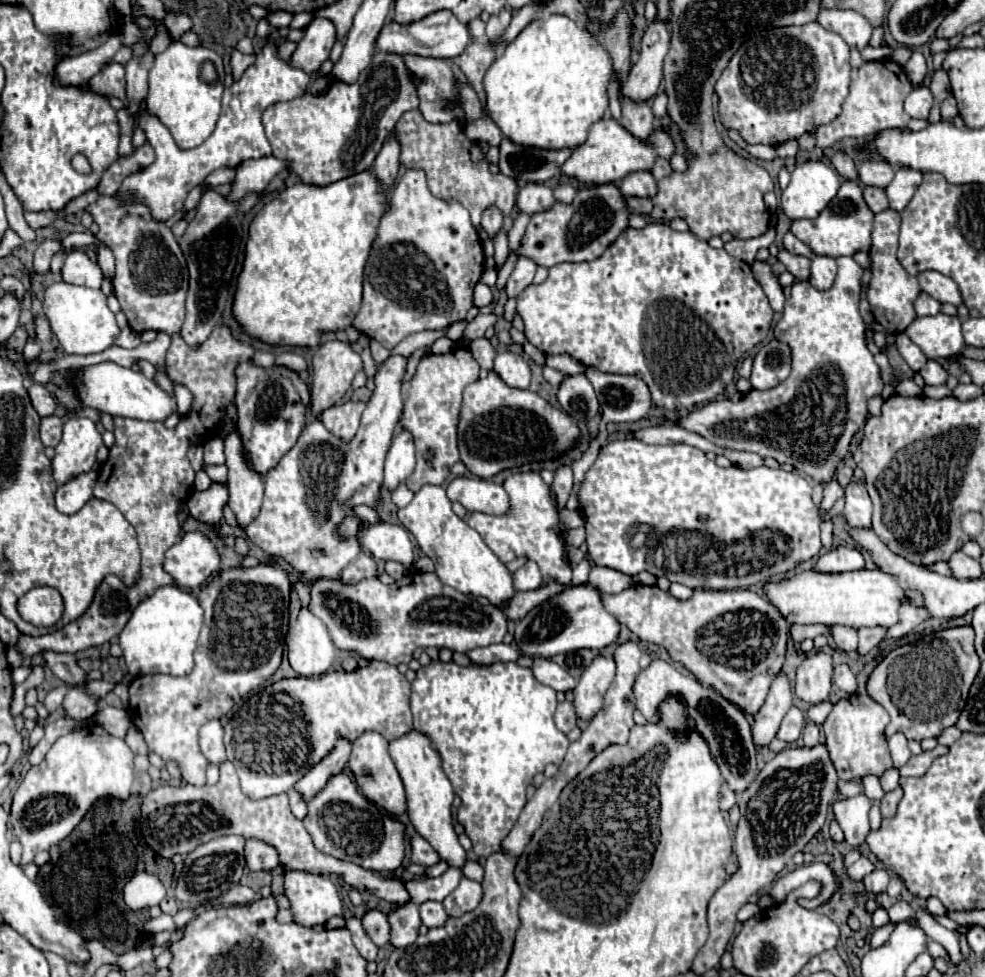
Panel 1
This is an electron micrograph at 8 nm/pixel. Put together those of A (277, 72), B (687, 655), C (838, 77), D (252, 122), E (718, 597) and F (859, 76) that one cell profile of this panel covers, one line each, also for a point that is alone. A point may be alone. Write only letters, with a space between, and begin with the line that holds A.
A D
B E
C
F

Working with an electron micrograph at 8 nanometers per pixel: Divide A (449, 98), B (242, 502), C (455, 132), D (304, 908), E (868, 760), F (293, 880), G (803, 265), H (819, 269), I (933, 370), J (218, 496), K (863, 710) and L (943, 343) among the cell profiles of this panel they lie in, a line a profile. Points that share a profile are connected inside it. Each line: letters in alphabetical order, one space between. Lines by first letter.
A
B
C
D F
E K
G
H
I
J
L

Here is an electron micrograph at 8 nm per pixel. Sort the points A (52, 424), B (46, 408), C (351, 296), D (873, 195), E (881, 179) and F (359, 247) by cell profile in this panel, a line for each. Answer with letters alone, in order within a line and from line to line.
A
B
C F
D
E

